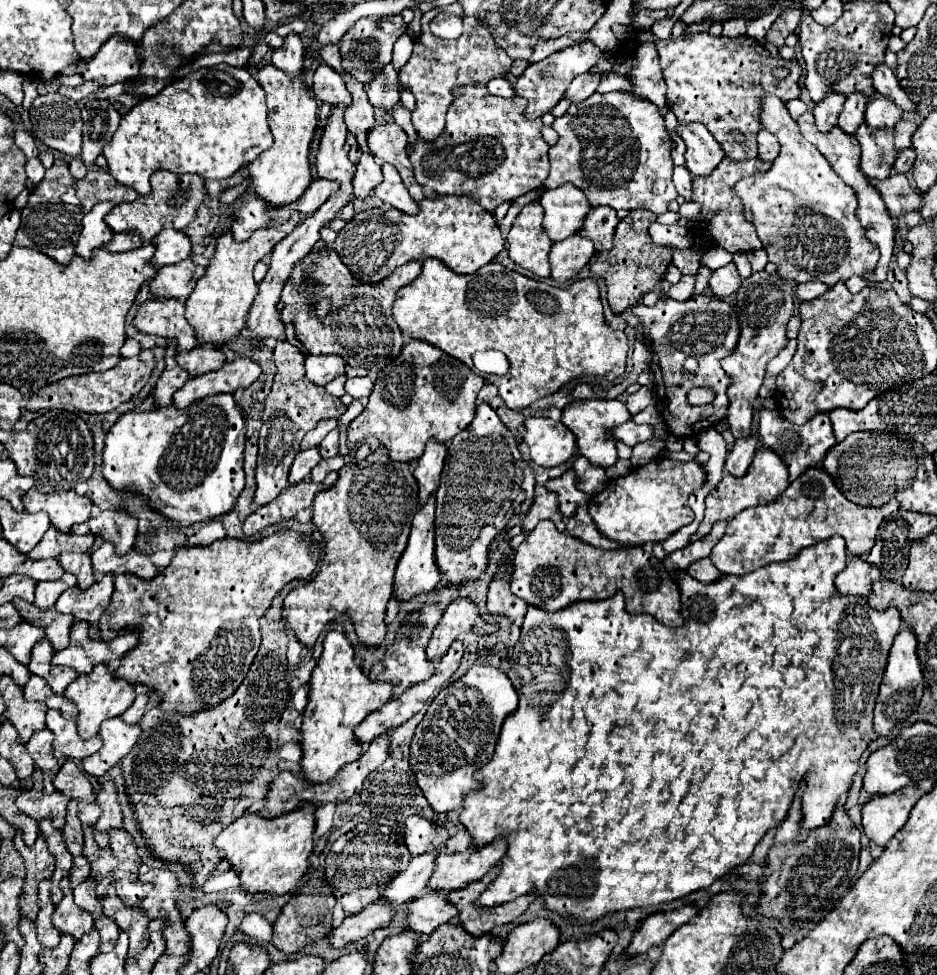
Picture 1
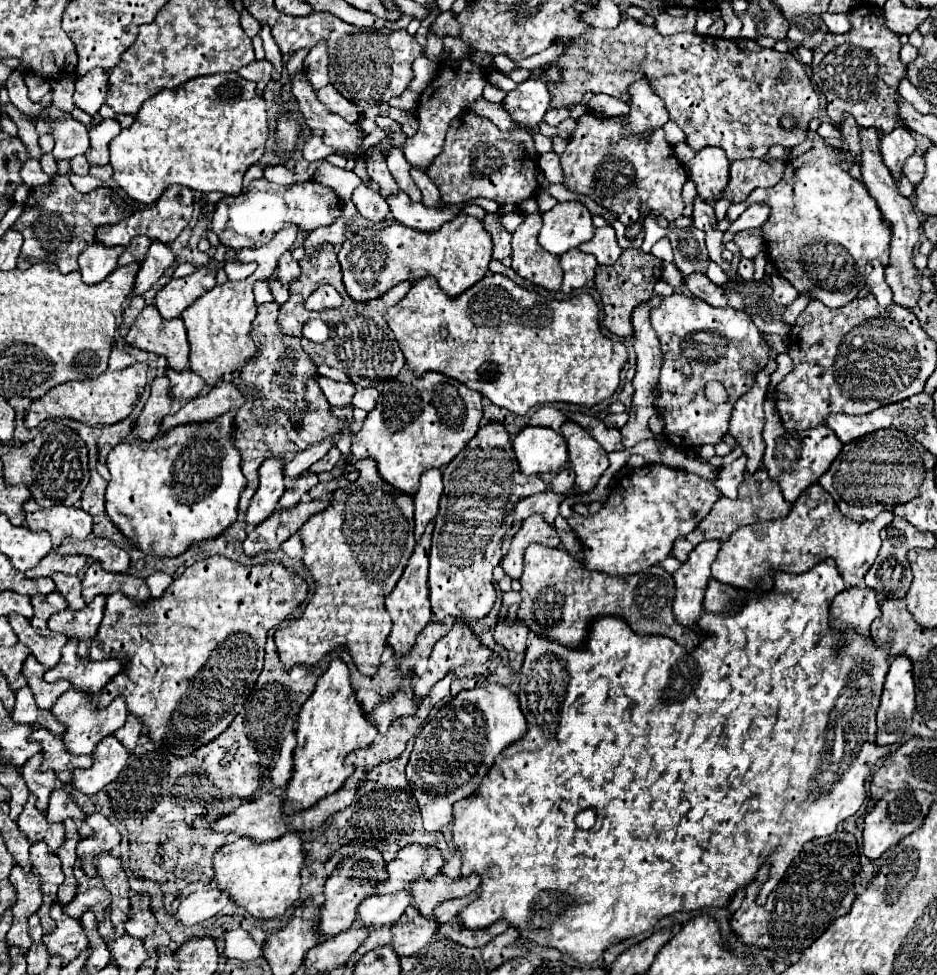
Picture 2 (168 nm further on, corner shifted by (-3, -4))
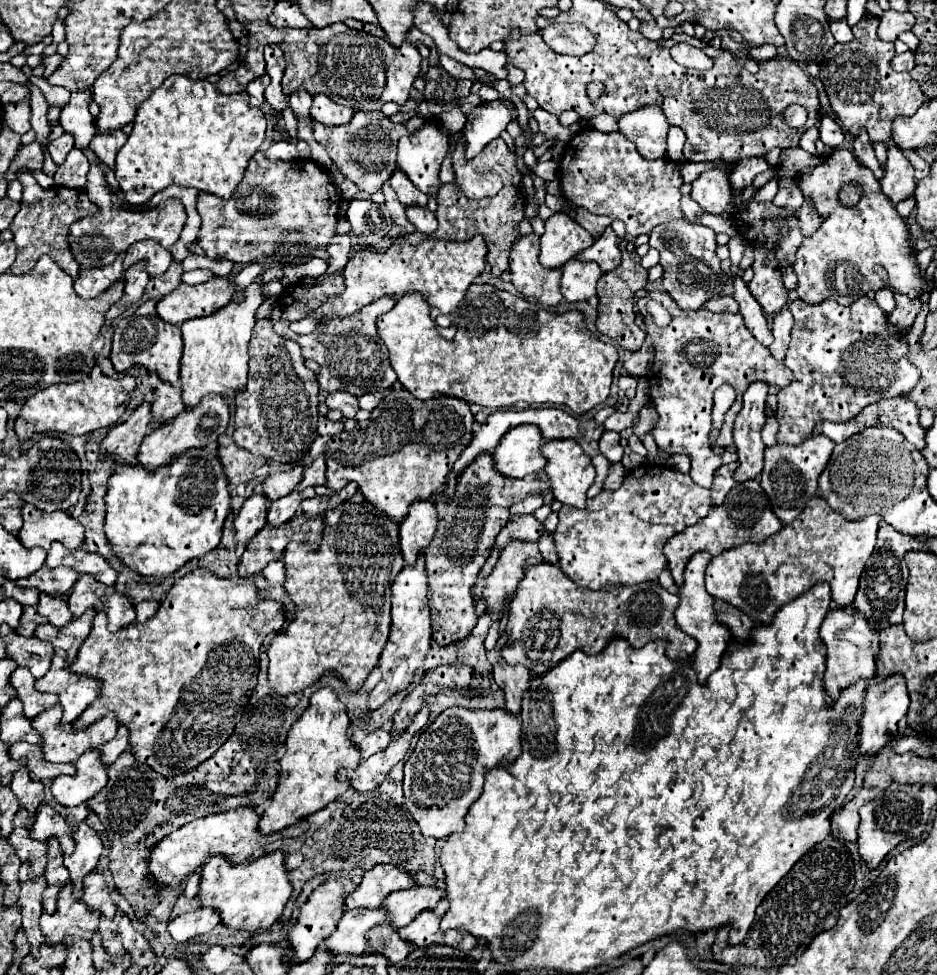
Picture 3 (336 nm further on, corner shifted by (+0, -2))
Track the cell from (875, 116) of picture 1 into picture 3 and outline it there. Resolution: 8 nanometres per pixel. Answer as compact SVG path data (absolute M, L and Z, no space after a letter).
M890 145L888 149L888 161L886 161L886 175L880 179L884 195L892 203L900 203L908 197L912 197L916 183L914 183L914 167L910 161L900 153L896 145Z

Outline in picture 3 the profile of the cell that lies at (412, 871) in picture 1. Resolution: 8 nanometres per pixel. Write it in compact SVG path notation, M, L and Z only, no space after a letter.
M384 909L346 911L334 933L324 941L324 949L332 955L362 955L366 949L364 935L378 923L386 923Z

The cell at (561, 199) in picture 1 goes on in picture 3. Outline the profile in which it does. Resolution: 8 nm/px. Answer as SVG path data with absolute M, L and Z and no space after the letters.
M556 213L546 221L546 233L540 237L540 263L546 269L560 269L592 243L594 237L582 225L566 213Z

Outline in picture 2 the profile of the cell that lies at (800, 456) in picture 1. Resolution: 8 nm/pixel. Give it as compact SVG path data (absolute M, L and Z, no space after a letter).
M771 397L765 401L765 419L767 419L767 423L763 429L763 439L765 439L767 447L765 447L765 455L763 455L763 465L769 471L769 477L779 481L783 497L789 503L793 503L799 497L799 493L803 489L807 489L807 485L817 483L817 479L829 469L833 459L839 455L843 443L827 425L819 425L819 427L807 429L803 433L787 431L783 427L783 423L777 419L775 401Z

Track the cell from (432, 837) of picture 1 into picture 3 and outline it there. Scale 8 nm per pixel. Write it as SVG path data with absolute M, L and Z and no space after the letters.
M376 865L362 875L360 885L344 899L346 909L376 909L392 893L414 887L414 877L394 865Z

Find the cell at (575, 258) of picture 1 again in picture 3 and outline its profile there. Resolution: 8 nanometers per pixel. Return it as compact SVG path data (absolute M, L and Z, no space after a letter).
M572 259L562 267L562 295L568 303L576 301L590 301L596 297L596 281L600 279L602 271L596 263L584 263Z

